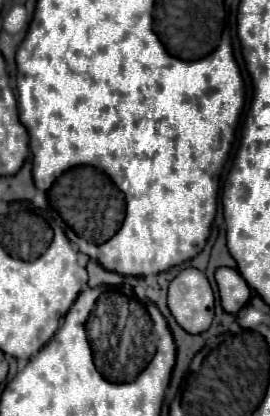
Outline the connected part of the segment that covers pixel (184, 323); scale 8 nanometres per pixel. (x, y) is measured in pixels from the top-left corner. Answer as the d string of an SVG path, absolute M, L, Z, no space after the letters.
M189 267L169 283L167 305L181 329L191 335L205 333L213 321L215 299L207 277Z

